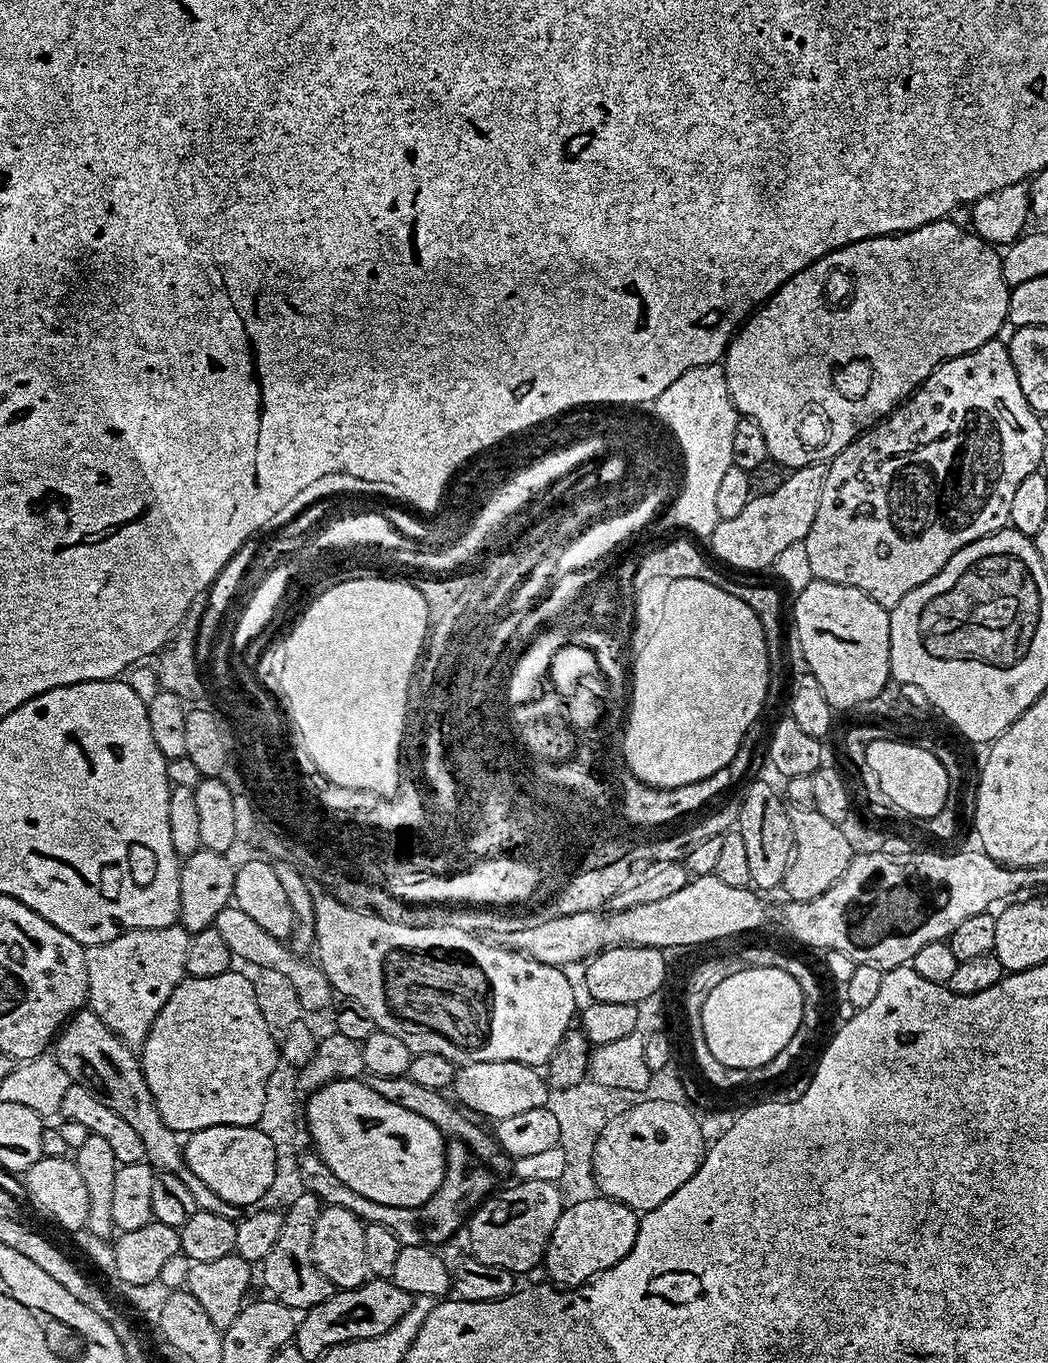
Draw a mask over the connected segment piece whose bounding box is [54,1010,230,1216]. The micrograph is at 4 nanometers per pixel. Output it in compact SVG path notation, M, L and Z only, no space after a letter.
M81 1010L76 1013L63 1027L54 1040L54 1055L66 1070L66 1074L74 1084L81 1084L96 1093L118 1118L126 1118L130 1126L142 1138L144 1160L151 1164L156 1172L169 1172L178 1178L190 1189L197 1209L210 1214L229 1215L230 1206L190 1166L184 1157L184 1144L181 1137L166 1122L162 1122L162 1114L158 1114L158 1106L146 1086L144 1070L140 1066L137 1053L128 1047L119 1037L109 1029L98 1014L91 1010Z

